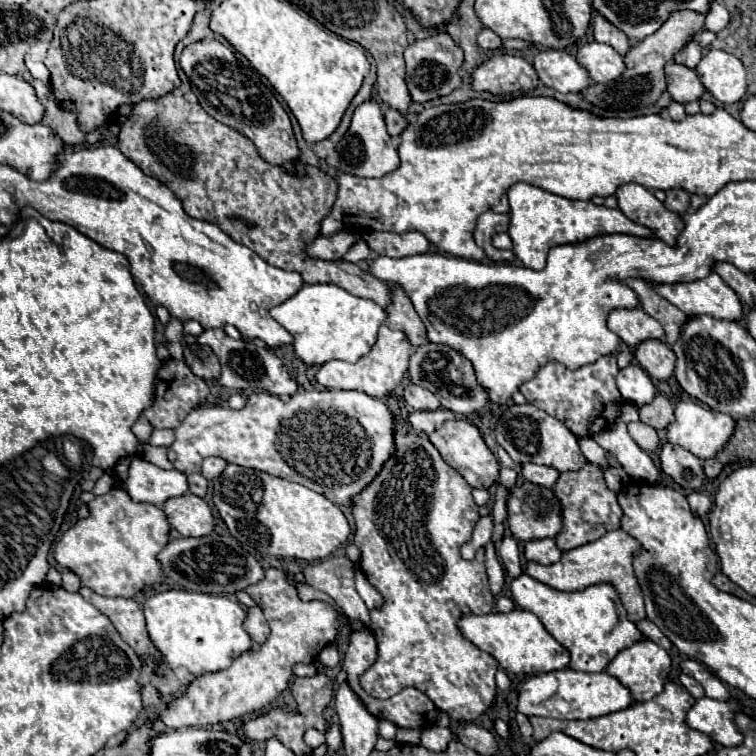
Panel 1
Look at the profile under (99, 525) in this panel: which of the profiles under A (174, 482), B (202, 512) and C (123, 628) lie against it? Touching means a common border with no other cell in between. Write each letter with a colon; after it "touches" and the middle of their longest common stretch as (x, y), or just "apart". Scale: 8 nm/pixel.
A: touches (129, 495)
B: touches (166, 518)
C: touches (105, 595)

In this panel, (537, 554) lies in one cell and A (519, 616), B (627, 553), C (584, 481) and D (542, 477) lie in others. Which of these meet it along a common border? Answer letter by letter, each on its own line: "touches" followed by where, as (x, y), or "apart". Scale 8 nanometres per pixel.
A: apart
B: touches (544, 564)
C: touches (557, 546)
D: apart

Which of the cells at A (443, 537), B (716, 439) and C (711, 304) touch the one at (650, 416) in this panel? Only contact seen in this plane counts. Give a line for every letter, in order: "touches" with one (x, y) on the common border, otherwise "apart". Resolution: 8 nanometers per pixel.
A: apart
B: touches (674, 417)
C: apart

